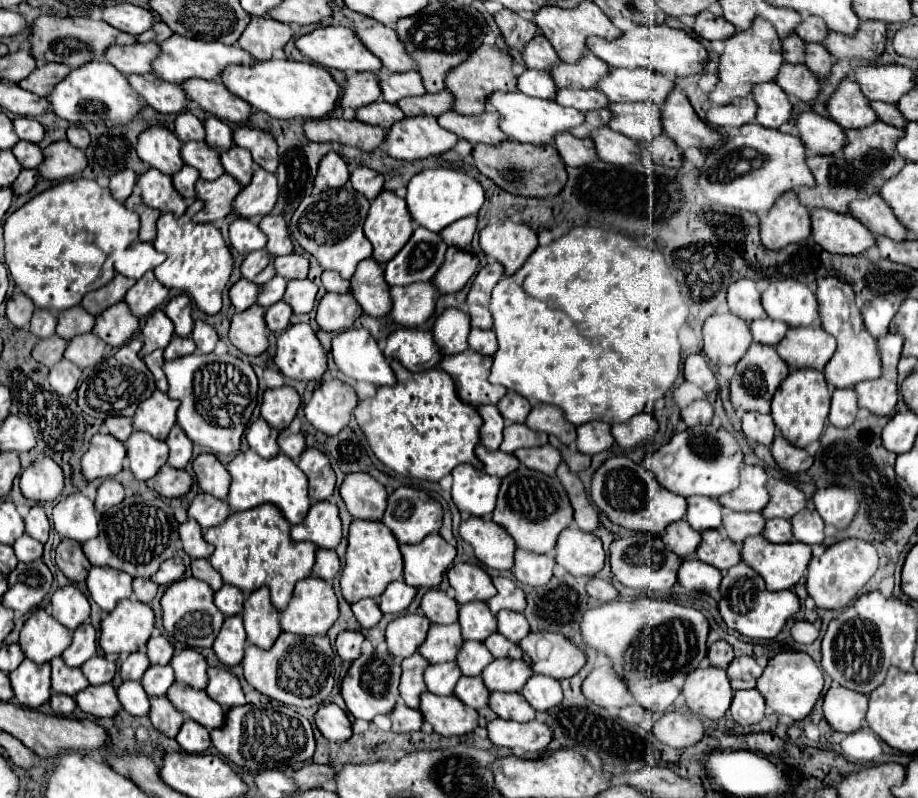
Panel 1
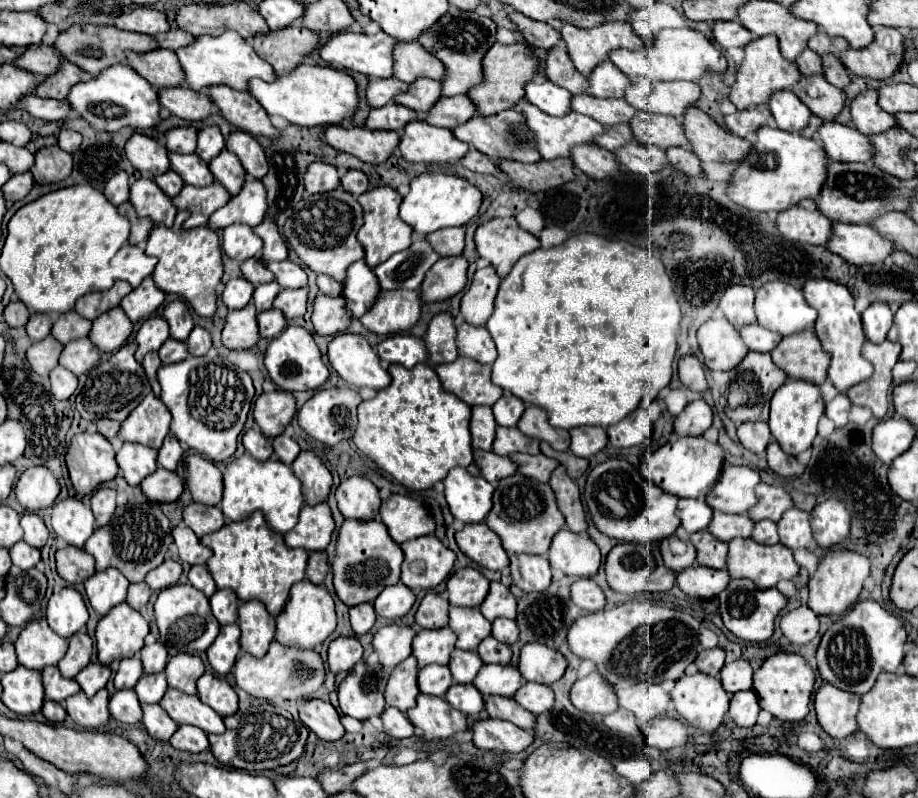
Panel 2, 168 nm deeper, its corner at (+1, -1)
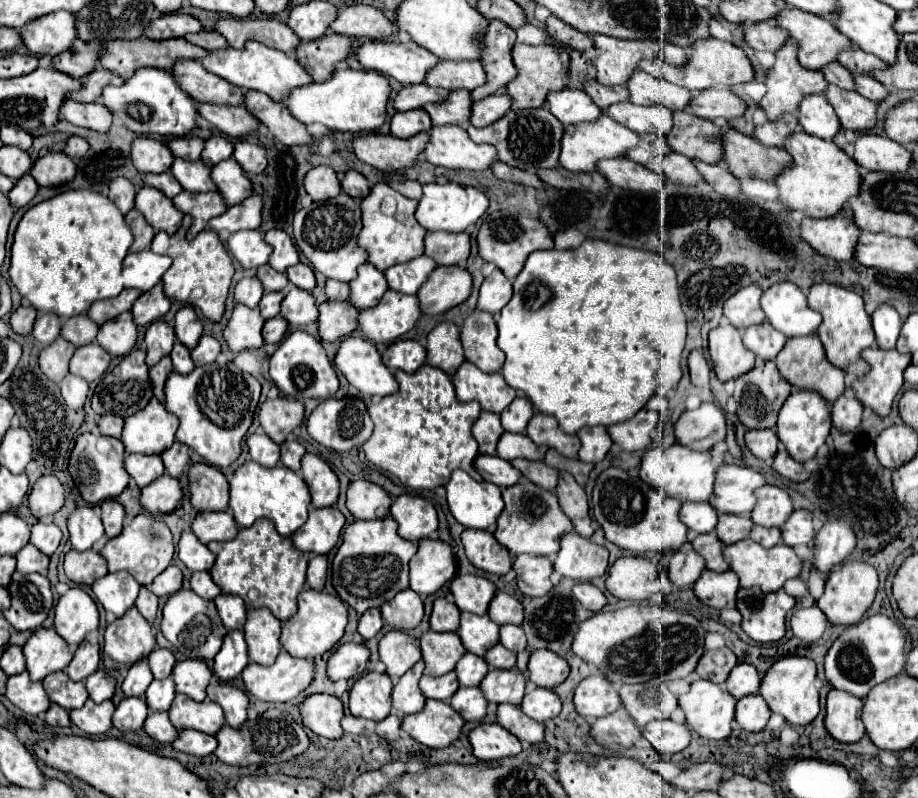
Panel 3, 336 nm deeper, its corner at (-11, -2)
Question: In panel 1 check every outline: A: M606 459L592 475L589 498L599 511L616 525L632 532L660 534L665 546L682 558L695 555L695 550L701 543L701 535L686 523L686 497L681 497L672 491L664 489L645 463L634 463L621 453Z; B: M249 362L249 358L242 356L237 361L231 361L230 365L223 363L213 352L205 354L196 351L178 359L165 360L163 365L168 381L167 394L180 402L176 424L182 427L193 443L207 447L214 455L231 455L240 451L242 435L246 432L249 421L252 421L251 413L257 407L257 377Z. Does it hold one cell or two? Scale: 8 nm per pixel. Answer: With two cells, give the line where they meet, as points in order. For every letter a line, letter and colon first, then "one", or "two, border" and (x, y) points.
A: two, border (684, 518), (671, 522), (663, 530), (662, 534)
B: one

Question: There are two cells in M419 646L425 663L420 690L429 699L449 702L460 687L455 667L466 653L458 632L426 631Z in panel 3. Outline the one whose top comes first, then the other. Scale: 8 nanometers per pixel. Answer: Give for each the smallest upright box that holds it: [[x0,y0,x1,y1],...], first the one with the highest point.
[[419,631,466,677],[419,670,460,702]]

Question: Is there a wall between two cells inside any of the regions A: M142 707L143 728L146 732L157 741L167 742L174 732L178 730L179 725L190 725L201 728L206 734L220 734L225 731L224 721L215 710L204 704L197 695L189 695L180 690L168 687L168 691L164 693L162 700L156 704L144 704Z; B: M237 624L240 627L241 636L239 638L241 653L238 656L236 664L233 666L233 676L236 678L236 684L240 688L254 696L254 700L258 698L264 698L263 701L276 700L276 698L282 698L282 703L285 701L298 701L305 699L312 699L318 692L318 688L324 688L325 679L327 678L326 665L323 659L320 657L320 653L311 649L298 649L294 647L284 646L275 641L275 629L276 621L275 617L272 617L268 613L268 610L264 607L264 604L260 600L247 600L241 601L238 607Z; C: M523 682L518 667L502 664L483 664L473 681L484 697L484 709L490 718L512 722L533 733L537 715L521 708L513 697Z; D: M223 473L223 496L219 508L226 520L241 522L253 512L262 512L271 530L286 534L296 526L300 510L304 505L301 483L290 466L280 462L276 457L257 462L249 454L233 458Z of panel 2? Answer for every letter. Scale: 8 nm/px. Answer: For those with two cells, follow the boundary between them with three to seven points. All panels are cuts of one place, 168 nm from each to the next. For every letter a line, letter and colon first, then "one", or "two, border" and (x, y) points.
A: two, border (159, 702), (159, 705), (179, 724)
B: two, border (274, 641), (269, 644), (261, 657), (254, 657), (249, 653), (242, 652)
C: two, border (484, 697), (491, 694), (512, 697)
D: one

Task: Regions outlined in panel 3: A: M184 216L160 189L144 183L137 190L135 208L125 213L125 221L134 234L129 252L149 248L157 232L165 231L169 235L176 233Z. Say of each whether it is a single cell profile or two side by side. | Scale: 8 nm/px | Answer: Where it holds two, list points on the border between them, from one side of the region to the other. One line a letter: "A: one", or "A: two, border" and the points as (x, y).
A: two, border (134, 208), (146, 220), (156, 232)

